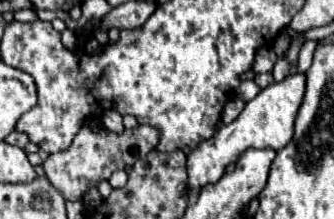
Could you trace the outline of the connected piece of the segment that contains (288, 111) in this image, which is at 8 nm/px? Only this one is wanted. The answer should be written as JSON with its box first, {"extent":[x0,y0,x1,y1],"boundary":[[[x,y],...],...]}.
{"extent":[187,73,305,189],"boundary":[[[293,73],[287,75],[283,81],[273,83],[261,93],[245,103],[245,109],[239,113],[239,117],[223,125],[211,139],[201,143],[189,157],[187,157],[187,173],[189,173],[189,189],[201,189],[207,183],[217,183],[225,167],[233,161],[237,161],[249,147],[263,147],[279,151],[283,149],[291,137],[293,137],[293,121],[301,107],[305,95],[305,73]]]}

